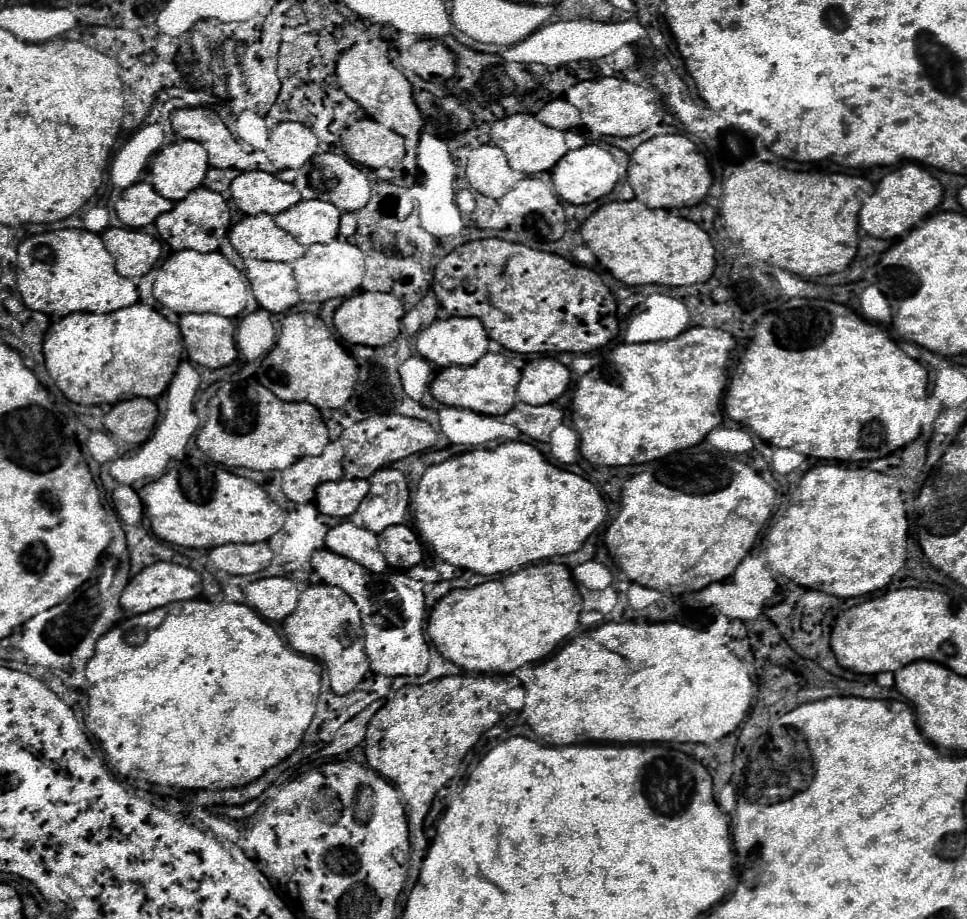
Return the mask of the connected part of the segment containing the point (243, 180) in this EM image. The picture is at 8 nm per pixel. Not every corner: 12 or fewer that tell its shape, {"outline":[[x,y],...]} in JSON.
{"outline":[[264,171],[230,183],[246,215],[276,215],[296,205],[298,189]]}

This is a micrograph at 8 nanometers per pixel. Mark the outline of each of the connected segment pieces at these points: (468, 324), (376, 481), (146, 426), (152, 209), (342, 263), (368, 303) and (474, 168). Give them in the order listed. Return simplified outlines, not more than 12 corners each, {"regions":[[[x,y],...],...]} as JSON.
{"regions":[[[476,317],[438,319],[416,351],[440,365],[474,365],[490,337]],[[378,469],[358,507],[380,533],[402,523],[410,499],[404,473]],[[132,397],[108,411],[106,431],[138,445],[150,437],[158,407]],[[144,181],[116,201],[120,221],[150,225],[174,207]],[[340,237],[292,263],[302,301],[352,295],[364,253]],[[362,291],[334,315],[349,345],[388,345],[404,305]],[[500,147],[470,151],[466,177],[476,191],[498,199],[522,175]]]}

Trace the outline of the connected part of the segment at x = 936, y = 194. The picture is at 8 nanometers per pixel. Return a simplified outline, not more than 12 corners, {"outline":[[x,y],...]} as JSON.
{"outline":[[918,163],[882,177],[860,227],[896,239],[942,199]]}

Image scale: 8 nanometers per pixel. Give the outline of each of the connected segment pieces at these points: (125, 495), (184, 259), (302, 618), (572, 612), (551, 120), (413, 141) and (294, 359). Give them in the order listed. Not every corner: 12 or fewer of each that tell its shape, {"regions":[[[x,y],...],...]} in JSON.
{"regions":[[[118,485],[114,501],[124,523],[140,523],[142,501],[134,487]],[[184,249],[154,297],[178,315],[236,317],[246,279],[218,251]],[[314,583],[283,622],[292,649],[326,663],[330,689],[368,661],[356,603]],[[541,562],[434,609],[452,663],[512,673],[579,631],[582,595]],[[566,99],[546,103],[536,117],[554,129],[580,125],[580,113]],[[374,43],[342,51],[346,95],[416,149],[410,81]],[[320,317],[282,321],[260,381],[282,401],[340,409],[358,365]]]}

